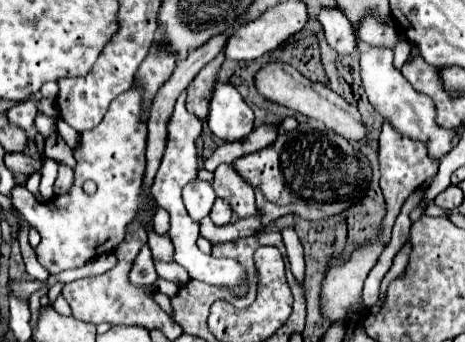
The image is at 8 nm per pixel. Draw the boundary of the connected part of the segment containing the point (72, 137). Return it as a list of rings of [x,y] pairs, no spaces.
[[[59,117],[58,119],[57,128],[64,141],[69,145],[69,147],[74,149],[81,134],[79,135],[79,132],[69,126],[66,122],[62,121],[62,117]]]

